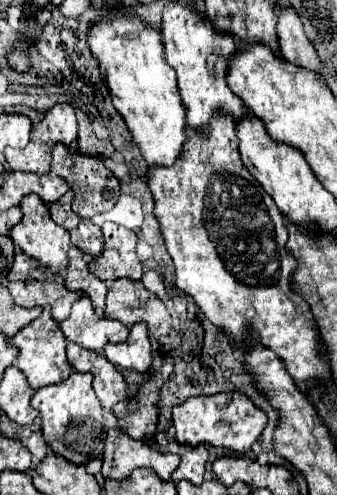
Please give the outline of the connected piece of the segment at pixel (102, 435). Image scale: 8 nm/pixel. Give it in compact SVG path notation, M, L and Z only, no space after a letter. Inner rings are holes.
M72 373L66 381L58 385L40 387L32 397L32 407L40 411L44 441L56 455L78 465L84 465L86 461L100 457L106 439L104 413L90 383L90 373Z

